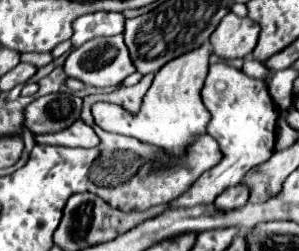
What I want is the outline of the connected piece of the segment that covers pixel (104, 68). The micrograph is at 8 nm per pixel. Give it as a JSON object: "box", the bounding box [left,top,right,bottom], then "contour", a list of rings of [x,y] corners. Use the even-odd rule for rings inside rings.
{"box":[64,34,136,88],"contour":[[[122,34],[118,36],[112,36],[112,38],[94,38],[90,42],[86,42],[84,46],[80,48],[74,48],[66,62],[64,62],[64,72],[70,76],[70,78],[78,78],[82,80],[86,86],[98,86],[98,88],[116,88],[120,86],[130,74],[136,72],[132,60],[130,60],[130,54],[128,54],[128,48],[124,44],[124,38]]]}

